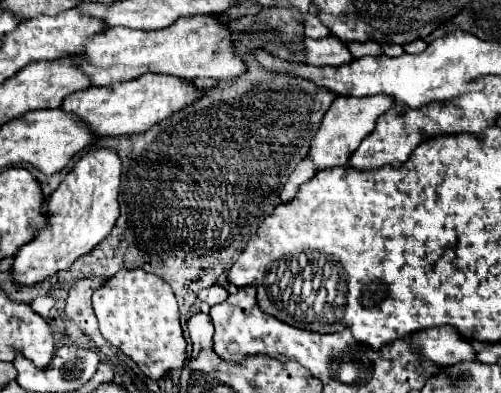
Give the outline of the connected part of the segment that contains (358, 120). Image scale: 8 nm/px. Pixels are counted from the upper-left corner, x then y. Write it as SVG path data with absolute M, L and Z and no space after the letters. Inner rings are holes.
M337 97L331 103L329 111L323 115L319 129L311 139L307 159L315 165L317 171L347 165L359 141L363 141L363 137L375 127L375 117L379 117L379 113L385 113L389 107L391 101L387 101L387 97L363 97L363 101L359 101L359 97Z

